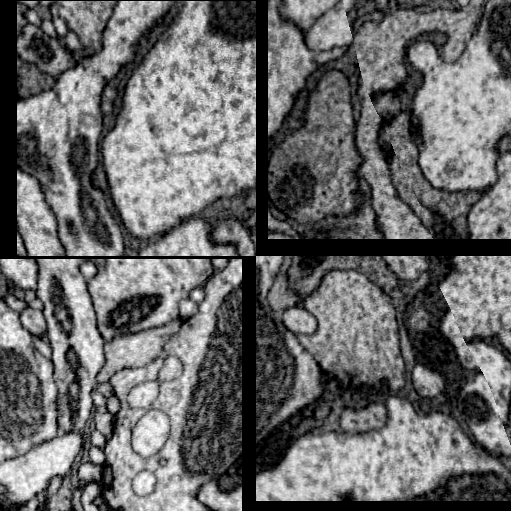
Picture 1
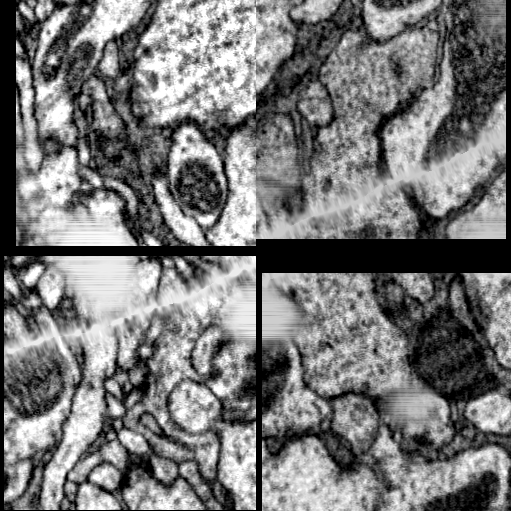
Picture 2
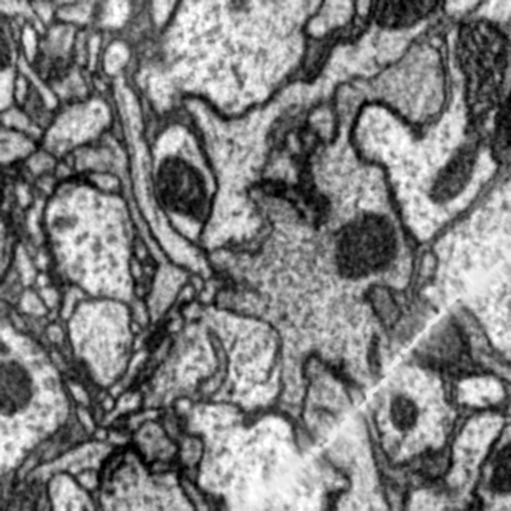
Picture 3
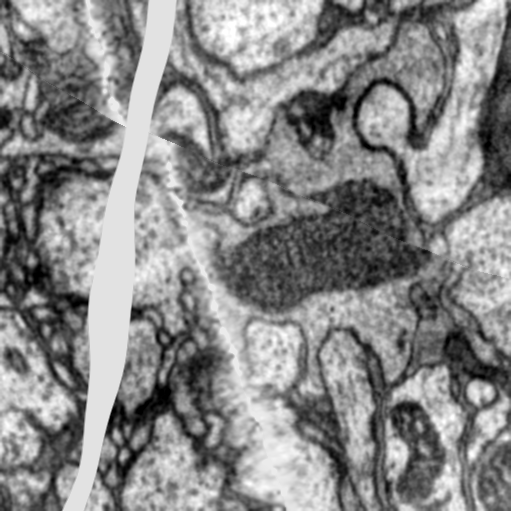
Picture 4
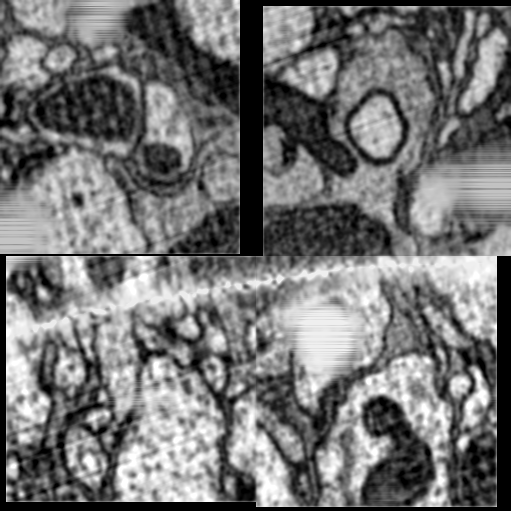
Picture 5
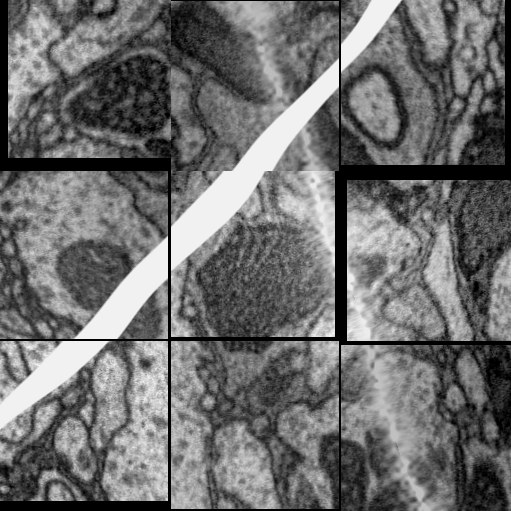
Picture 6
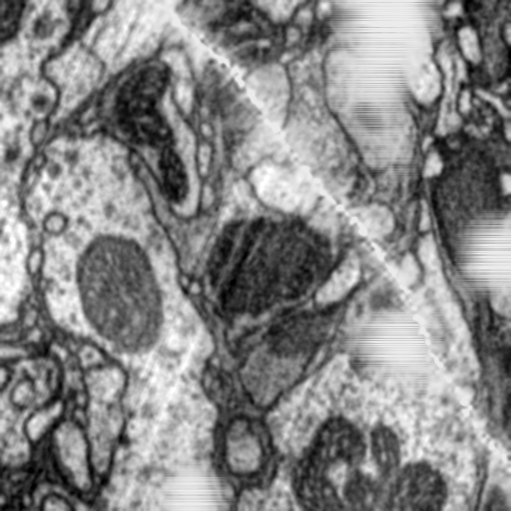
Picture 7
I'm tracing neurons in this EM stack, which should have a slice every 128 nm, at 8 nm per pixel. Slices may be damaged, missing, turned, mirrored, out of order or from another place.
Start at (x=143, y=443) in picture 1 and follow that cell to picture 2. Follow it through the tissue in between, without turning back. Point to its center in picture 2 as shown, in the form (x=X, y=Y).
(x=299, y=508)

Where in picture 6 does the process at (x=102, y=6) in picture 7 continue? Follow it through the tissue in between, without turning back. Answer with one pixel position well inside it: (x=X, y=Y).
(x=105, y=1)

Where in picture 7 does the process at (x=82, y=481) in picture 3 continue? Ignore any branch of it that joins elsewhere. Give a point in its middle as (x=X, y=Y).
(x=104, y=385)

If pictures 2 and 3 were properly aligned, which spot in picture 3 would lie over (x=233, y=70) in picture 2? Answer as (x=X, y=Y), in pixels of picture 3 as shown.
(x=220, y=83)

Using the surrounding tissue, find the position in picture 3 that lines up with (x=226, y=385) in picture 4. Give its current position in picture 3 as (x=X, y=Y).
(x=192, y=377)

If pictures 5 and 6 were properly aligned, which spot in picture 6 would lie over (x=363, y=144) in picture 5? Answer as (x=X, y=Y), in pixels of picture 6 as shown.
(x=364, y=130)

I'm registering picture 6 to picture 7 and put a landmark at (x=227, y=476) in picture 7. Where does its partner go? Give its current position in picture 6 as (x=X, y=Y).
(x=222, y=485)

